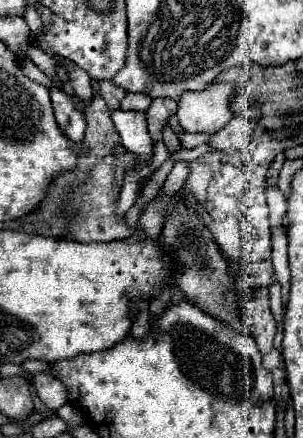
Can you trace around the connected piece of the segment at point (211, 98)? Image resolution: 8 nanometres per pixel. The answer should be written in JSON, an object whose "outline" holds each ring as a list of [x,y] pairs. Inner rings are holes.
{"outline":[[[212,81],[202,91],[186,91],[178,101],[178,119],[184,131],[196,133],[216,133],[232,117],[230,97],[234,97],[234,87],[230,83]]]}

